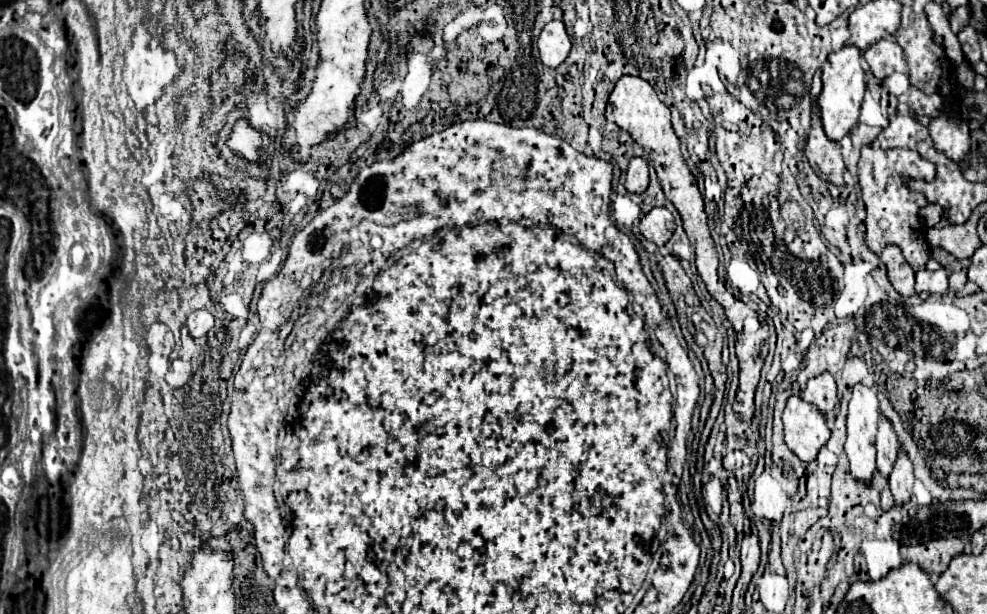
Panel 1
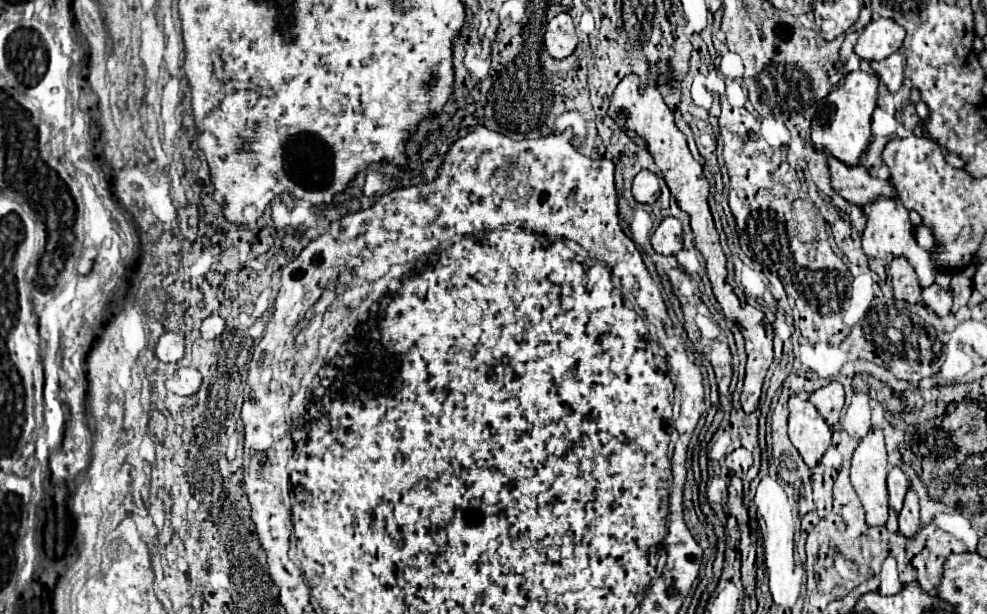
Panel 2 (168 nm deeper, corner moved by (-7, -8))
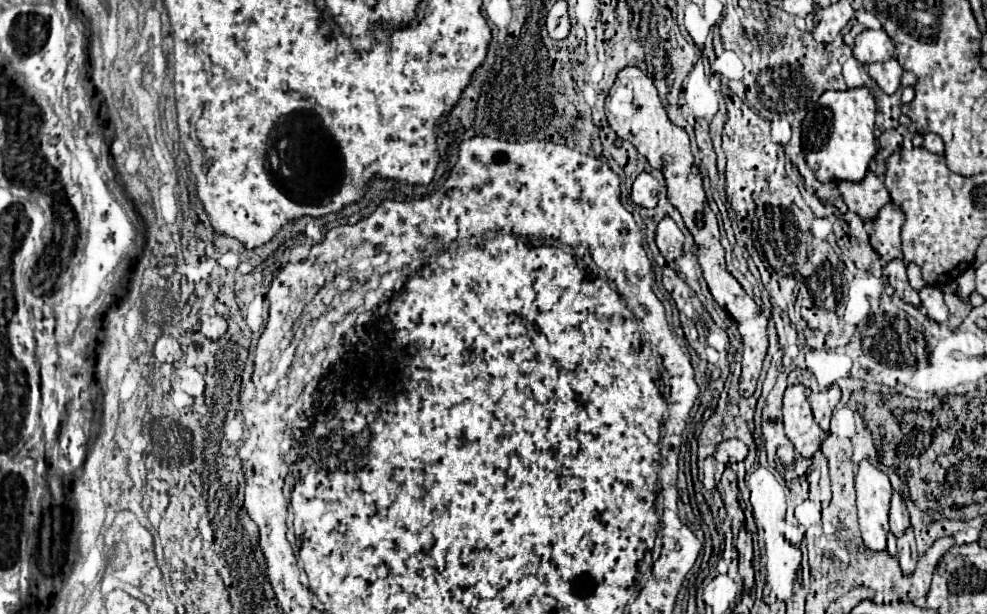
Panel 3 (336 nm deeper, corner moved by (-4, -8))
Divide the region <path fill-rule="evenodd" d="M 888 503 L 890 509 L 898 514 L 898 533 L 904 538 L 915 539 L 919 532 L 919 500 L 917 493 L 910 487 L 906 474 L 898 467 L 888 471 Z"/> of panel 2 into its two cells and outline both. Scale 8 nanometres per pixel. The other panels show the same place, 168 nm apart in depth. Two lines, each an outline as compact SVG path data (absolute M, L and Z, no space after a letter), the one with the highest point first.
M891 467L890 471L888 471L886 484L888 484L888 503L890 509L899 514L901 509L903 509L907 491L910 489L910 481L901 468Z
M910 487L905 496L903 509L898 514L898 533L902 534L904 538L915 539L919 532L919 500L917 493Z

